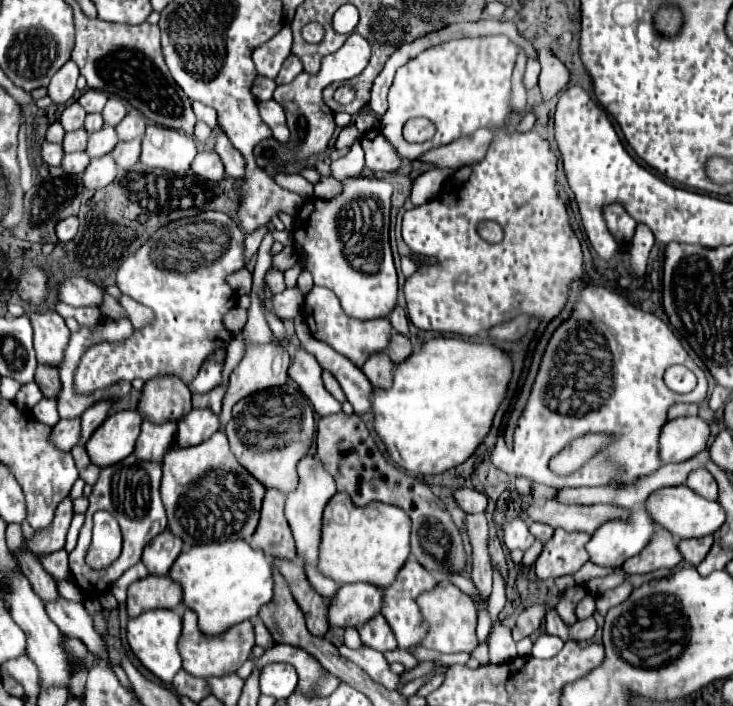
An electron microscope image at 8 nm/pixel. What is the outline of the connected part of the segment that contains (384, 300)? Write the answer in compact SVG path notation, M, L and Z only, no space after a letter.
M352 177L342 183L344 191L336 199L312 199L298 209L294 245L300 255L306 255L314 285L334 291L350 317L360 321L386 317L396 307L398 295L388 241L392 185L376 177Z

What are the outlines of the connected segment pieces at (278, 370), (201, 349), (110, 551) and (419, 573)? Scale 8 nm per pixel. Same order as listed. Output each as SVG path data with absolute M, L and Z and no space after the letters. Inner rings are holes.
M280 343L250 347L246 351L244 359L240 361L240 365L230 373L230 385L228 385L224 405L222 405L222 411L220 411L220 429L224 431L226 423L230 421L232 407L242 397L248 397L248 395L252 395L256 391L264 391L264 389L270 389L270 387L282 387L288 381L288 367L290 367L290 357L288 357L288 351Z
M204 211L196 217L178 219L158 229L154 237L150 237L150 241L146 241L146 245L138 249L138 253L122 261L116 274L116 284L121 293L150 307L156 319L144 329L134 331L134 337L126 339L124 343L100 343L90 347L76 369L76 389L80 393L92 393L120 379L150 381L158 375L176 375L186 385L190 385L206 357L218 347L228 347L230 335L222 325L222 315L236 305L236 295L232 287L226 285L226 277L234 271L240 271L242 267L244 233L238 227L238 223L226 213Z
M96 511L94 513L94 535L92 545L86 555L86 563L94 569L102 569L118 559L118 553L122 550L122 533L118 527L118 521L106 513Z
M408 557L406 563L402 565L402 569L398 571L394 583L384 589L384 603L382 603L382 611L380 613L390 623L392 631L394 631L394 635L398 639L398 647L400 649L410 649L410 647L418 645L422 641L422 637L426 635L426 623L422 621L420 609L416 605L416 597L418 597L418 593L430 591L436 583L438 581L430 571L422 569L422 565L418 565L418 561L414 561L414 557Z

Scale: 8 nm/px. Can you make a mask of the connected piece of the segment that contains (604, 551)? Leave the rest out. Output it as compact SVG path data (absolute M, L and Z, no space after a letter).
M646 511L632 513L628 523L610 521L586 543L590 561L598 567L620 567L626 559L638 555L646 547L654 529L654 521Z

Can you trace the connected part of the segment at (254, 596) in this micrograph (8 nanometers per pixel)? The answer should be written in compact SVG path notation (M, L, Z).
M244 539L224 541L224 543L206 543L206 545L194 545L188 551L178 555L178 561L174 561L170 569L170 577L182 585L182 603L196 611L198 615L198 627L204 635L220 635L228 627L242 623L246 619L252 619L264 603L272 597L272 563L262 553L252 549Z

